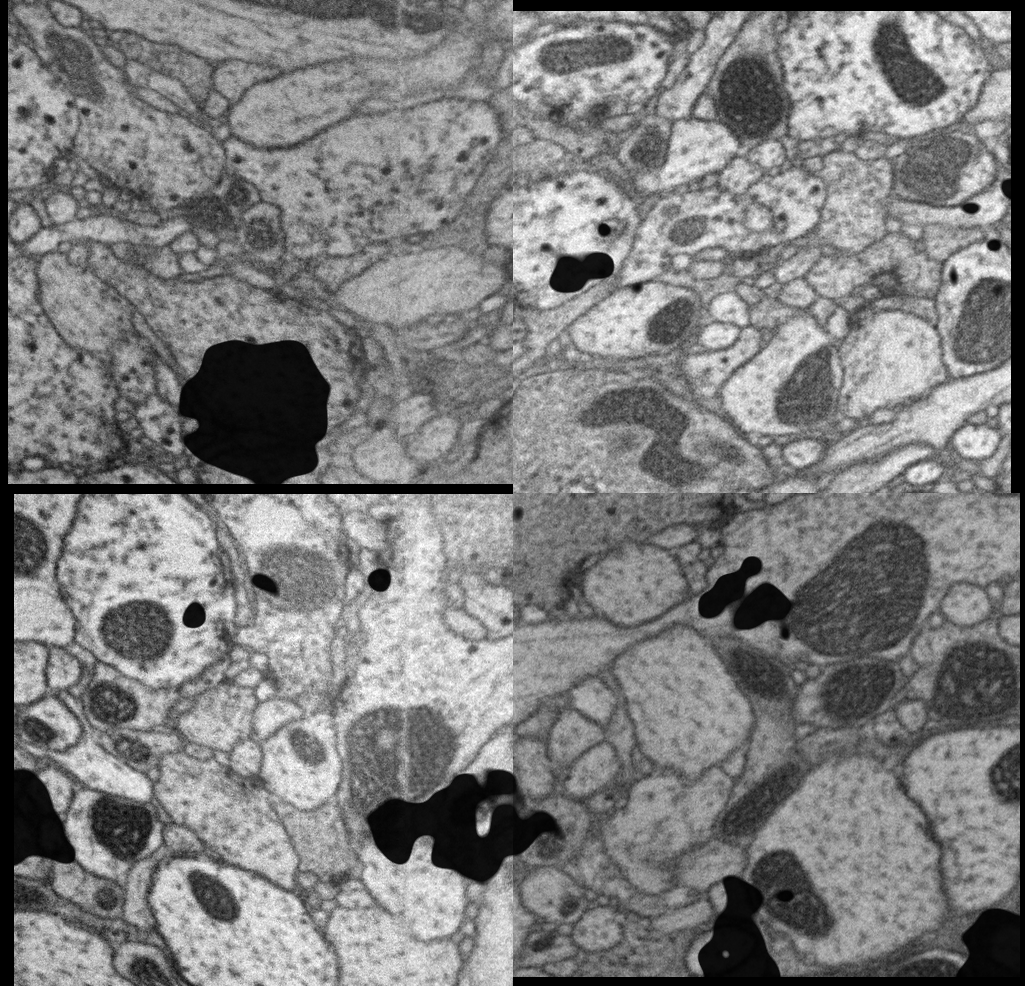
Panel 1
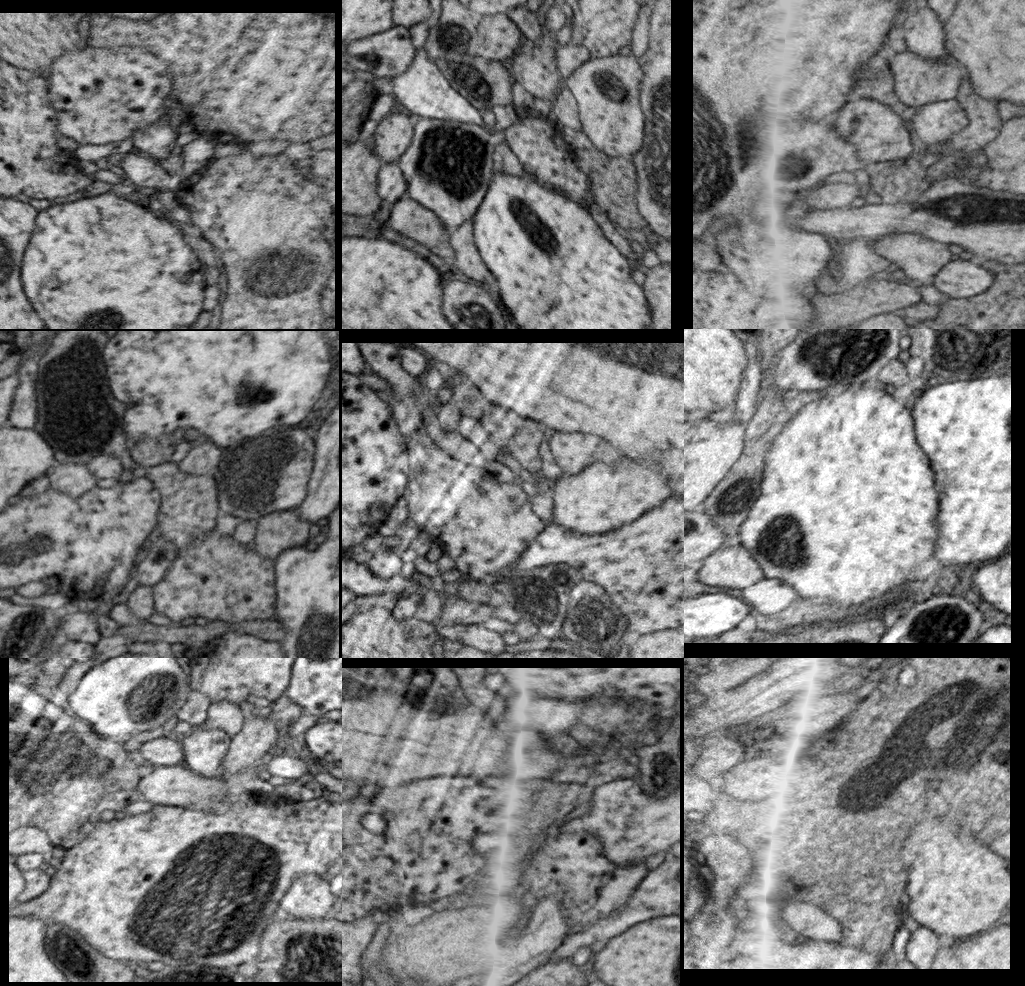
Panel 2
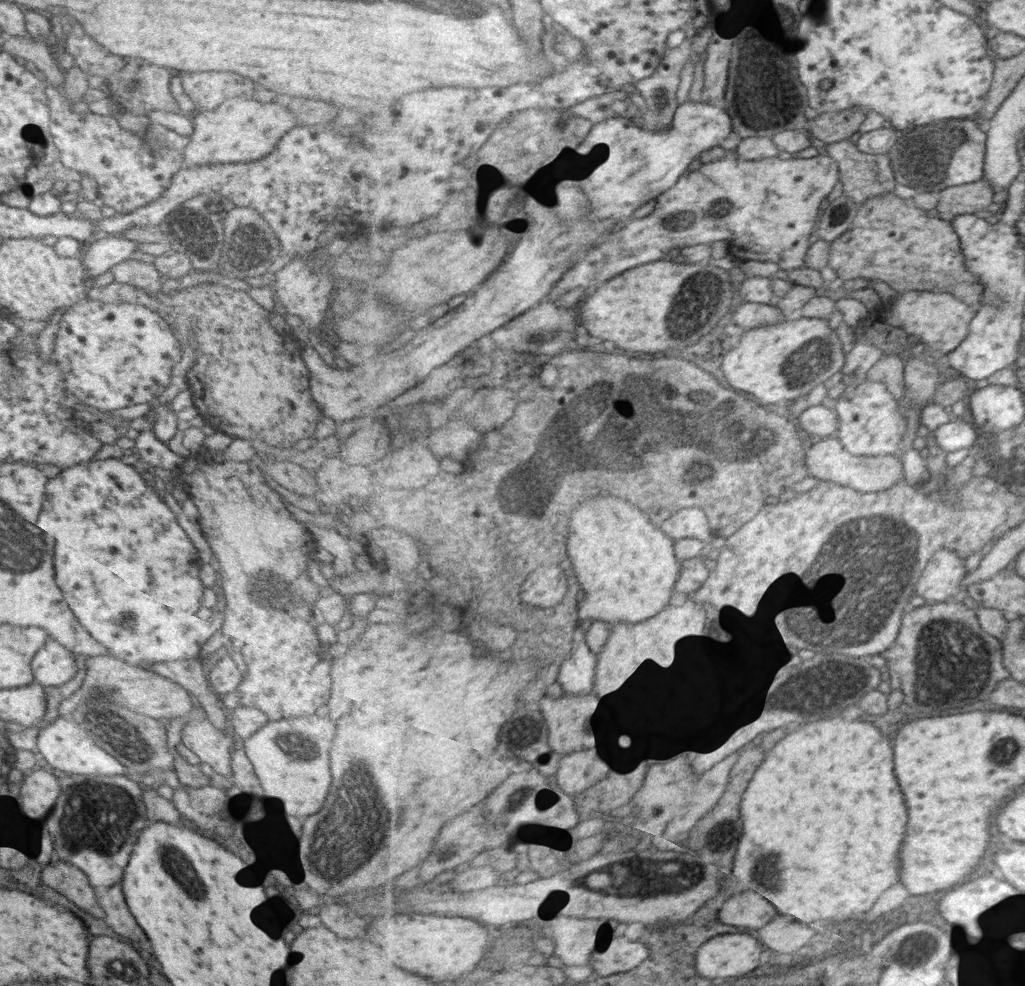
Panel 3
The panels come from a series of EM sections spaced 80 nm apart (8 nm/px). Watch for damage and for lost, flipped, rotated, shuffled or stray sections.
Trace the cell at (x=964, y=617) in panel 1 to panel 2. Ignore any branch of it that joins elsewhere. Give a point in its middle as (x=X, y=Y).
(x=313, y=899)

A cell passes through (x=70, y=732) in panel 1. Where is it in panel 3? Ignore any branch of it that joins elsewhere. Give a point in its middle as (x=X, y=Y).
(x=25, y=706)

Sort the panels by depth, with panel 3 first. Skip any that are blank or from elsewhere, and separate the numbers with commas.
3, 2, 1

